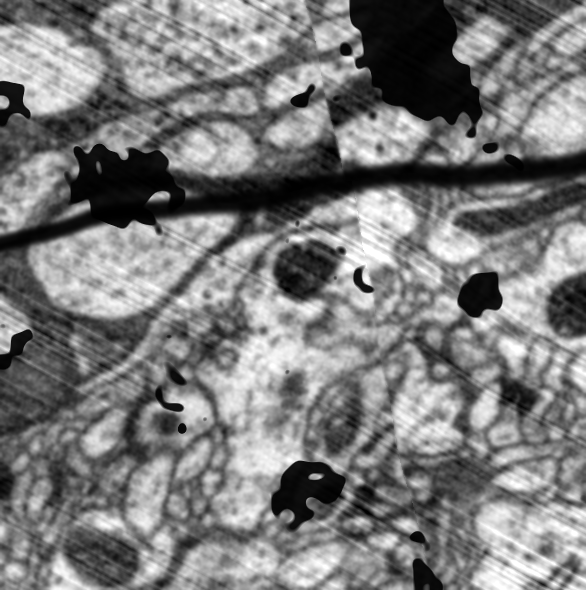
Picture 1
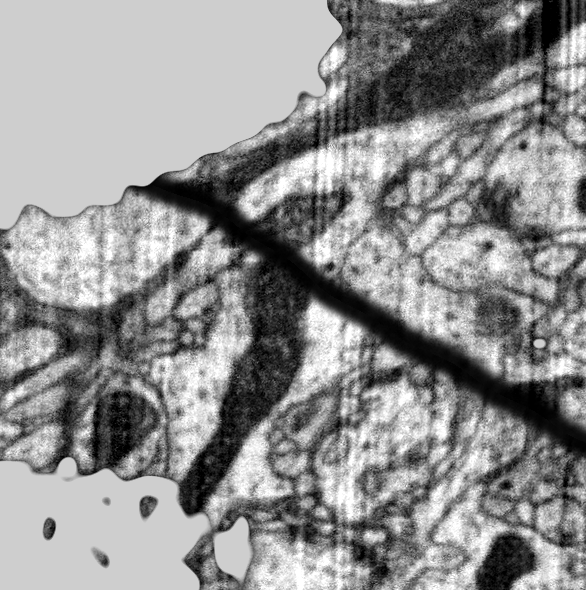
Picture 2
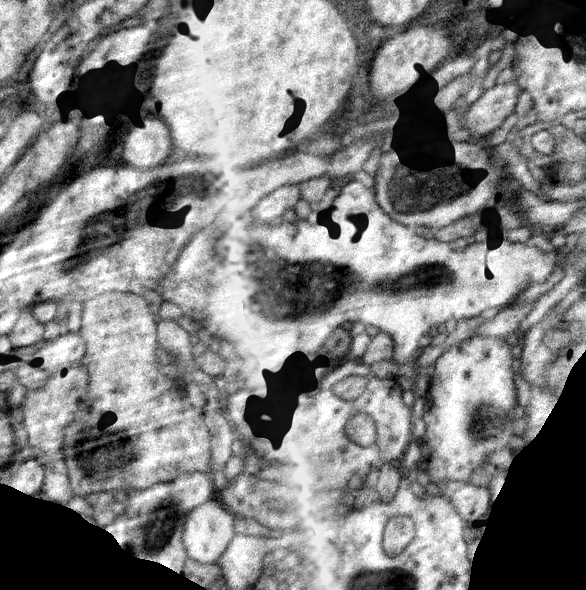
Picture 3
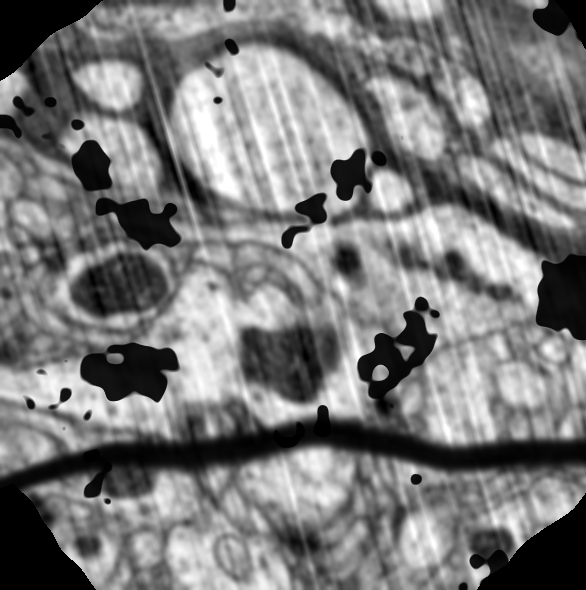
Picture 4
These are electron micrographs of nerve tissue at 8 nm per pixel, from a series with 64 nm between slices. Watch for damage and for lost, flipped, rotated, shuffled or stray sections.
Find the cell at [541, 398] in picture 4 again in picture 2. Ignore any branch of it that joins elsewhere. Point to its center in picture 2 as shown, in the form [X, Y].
[432, 225]

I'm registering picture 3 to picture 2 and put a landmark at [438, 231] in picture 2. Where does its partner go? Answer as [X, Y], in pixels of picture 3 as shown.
[54, 363]

